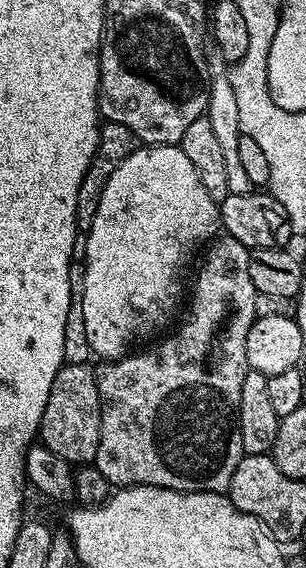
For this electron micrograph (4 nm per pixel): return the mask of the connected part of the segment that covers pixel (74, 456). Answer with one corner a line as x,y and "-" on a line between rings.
65,363
50,385
46,409
42,413
38,439
41,444
73,465
91,464
98,453
100,440
100,394
96,384
96,371
88,363

